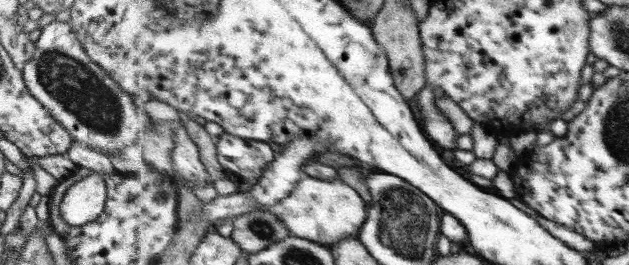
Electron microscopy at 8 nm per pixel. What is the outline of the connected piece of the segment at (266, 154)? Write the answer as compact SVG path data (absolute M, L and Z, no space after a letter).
M224 132L217 139L218 159L223 168L228 172L228 177L243 177L256 183L262 176L265 169L277 158L278 150L272 149L265 141L258 141L256 136L244 138Z

